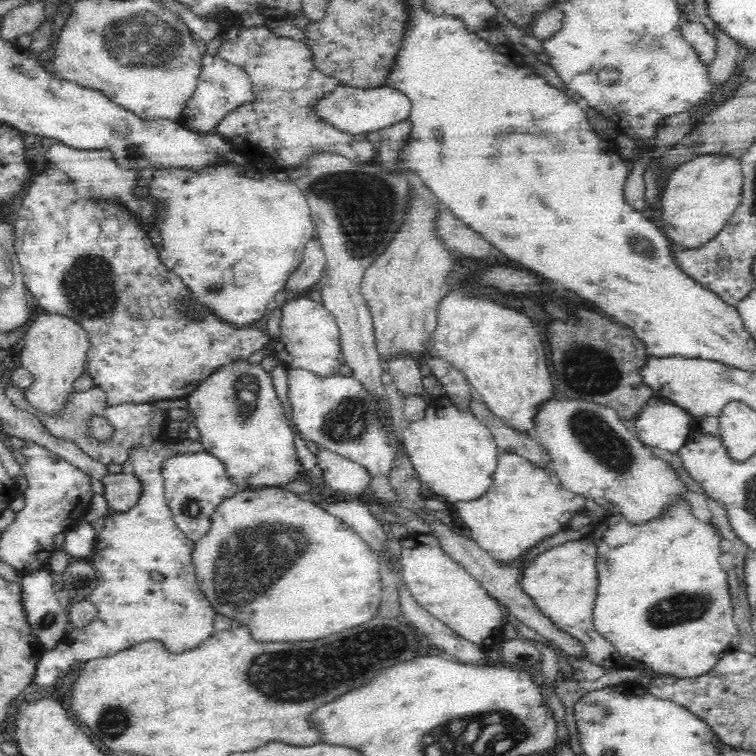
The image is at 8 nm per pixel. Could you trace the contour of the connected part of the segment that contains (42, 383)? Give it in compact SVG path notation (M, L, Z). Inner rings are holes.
M43 311L24 329L24 346L20 352L20 366L32 374L34 382L24 390L28 401L46 413L55 413L65 403L67 394L74 392L72 383L84 375L87 362L89 338L86 329L76 319Z

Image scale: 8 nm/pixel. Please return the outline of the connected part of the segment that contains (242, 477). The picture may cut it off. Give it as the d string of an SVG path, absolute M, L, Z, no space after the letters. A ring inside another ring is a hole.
M247 360L232 362L220 366L218 370L192 394L186 397L188 409L195 416L194 426L200 433L201 448L215 456L225 468L230 482L240 490L256 491L264 486L286 488L292 482L302 482L306 478L306 469L302 467L295 445L294 430L286 419L283 406L276 395L273 378L258 364Z

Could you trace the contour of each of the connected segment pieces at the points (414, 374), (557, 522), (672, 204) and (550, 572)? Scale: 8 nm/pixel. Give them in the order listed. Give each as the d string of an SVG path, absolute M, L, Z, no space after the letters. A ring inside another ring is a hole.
M404 354L402 357L394 358L385 366L386 371L390 373L396 388L402 394L411 394L420 397L424 402L430 403L435 398L432 393L424 388L422 384L422 372L420 372L420 362L422 359L416 359Z
M501 452L499 456L487 492L473 501L455 502L450 508L452 514L460 518L460 526L470 532L470 538L482 550L496 562L508 564L546 537L568 528L575 514L585 512L586 498L560 488L561 482L555 471L534 468L517 454Z
M704 154L700 158L694 158L692 162L685 163L683 166L673 170L666 182L661 203L662 224L660 228L664 235L672 240L674 248L692 248L708 242L716 237L726 222L732 218L732 214L738 210L740 200L742 200L742 166L734 158L722 158L722 156L708 156Z
M589 536L564 542L538 554L520 578L521 590L538 606L538 610L558 629L577 641L585 650L585 658L604 669L625 665L618 650L600 637L592 622L598 586L596 580L596 543Z

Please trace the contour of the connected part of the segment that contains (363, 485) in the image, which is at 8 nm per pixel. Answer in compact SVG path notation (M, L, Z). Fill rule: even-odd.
M320 449L316 456L326 486L331 486L334 490L350 496L360 496L368 491L373 476L364 466L329 450Z

